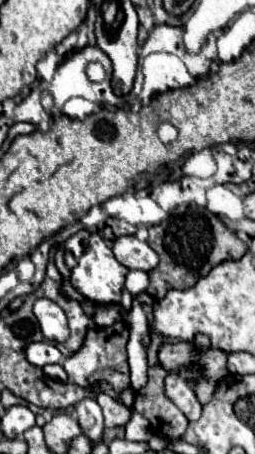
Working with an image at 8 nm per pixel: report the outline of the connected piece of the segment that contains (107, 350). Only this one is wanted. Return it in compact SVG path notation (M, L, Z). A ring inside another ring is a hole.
M116 323L106 329L92 329L86 335L82 349L74 353L74 357L64 359L62 367L76 385L88 385L90 381L96 381L94 375L102 373L104 369L130 375L126 343L128 327L124 323Z

